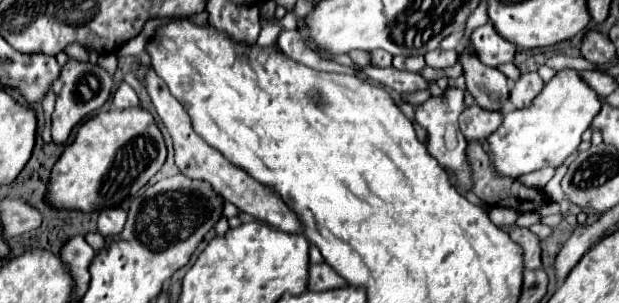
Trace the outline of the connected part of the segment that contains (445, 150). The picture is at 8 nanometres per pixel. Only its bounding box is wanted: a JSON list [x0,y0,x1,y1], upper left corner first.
[415,89,471,189]

